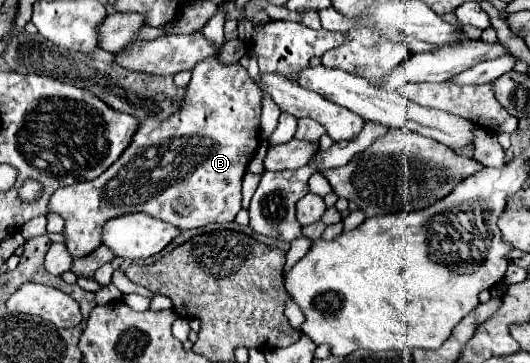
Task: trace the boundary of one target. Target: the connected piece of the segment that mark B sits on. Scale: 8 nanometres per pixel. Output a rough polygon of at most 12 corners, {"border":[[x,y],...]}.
{"border":[[196,64],[98,178],[58,188],[72,256],[110,218],[230,222],[260,146],[262,90]]}

